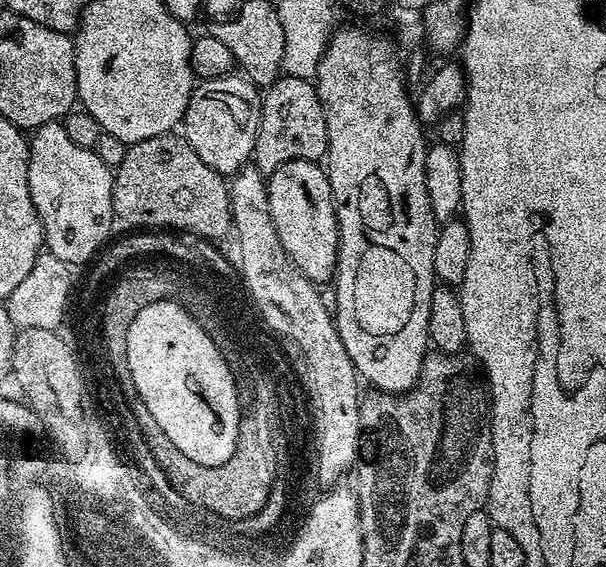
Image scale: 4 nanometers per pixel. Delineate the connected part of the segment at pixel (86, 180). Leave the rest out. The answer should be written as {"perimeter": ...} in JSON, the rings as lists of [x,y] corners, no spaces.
{"perimeter":[[[60,121],[46,123],[31,134],[28,147],[30,195],[44,228],[44,244],[47,252],[58,255],[58,257],[68,257],[69,267],[83,266],[90,259],[96,245],[100,245],[104,233],[108,233],[106,223],[110,214],[110,194],[114,173],[113,170],[104,173],[105,165],[102,159],[98,159],[95,149],[87,149],[74,143],[74,139],[66,135]]]}

